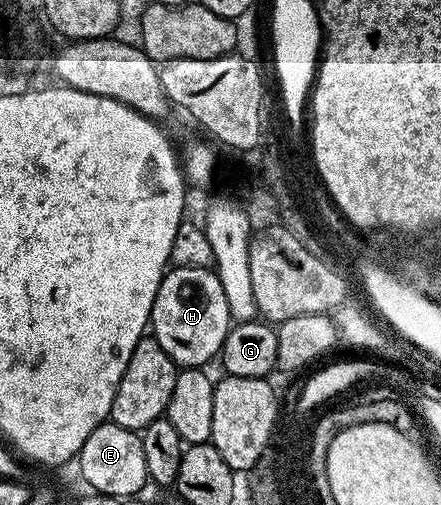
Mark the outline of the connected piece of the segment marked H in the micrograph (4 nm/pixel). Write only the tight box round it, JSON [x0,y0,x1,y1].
[150,267,233,368]

